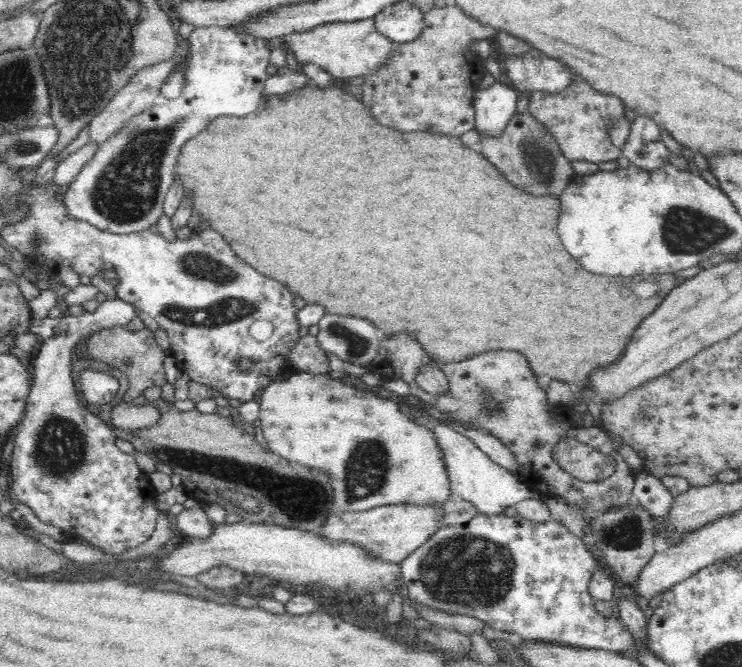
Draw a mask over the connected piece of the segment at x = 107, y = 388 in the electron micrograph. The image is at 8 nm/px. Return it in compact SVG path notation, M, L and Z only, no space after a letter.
M84 370L81 372L80 385L84 399L95 405L108 404L118 390L118 378L106 373Z

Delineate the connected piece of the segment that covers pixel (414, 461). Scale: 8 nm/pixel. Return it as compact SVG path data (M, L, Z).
M293 373L287 380L272 381L263 392L260 405L259 418L261 420L261 428L267 444L267 448L274 453L278 453L286 461L296 462L312 468L318 468L320 471L330 476L332 486L335 492L335 511L339 514L363 512L373 510L378 506L388 506L392 504L416 504L424 506L424 504L445 504L452 497L449 480L446 474L445 464L442 462L441 452L438 450L435 438L432 432L414 424L401 411L396 403L391 399L380 398L374 393L368 391L357 390L354 386L348 386L339 381L332 379L331 375L324 376L322 373Z

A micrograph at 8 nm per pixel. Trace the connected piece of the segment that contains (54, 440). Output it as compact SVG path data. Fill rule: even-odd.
M118 299L106 300L99 304L98 308L92 313L86 311L79 316L71 316L64 311L64 315L61 318L49 318L33 319L29 332L39 337L38 350L33 355L33 359L29 366L32 376L31 390L27 398L25 406L25 414L23 419L19 423L19 429L17 430L13 438L13 453L11 454L11 461L9 462L9 490L14 498L18 499L22 504L28 506L32 511L32 514L40 522L46 525L54 526L62 531L62 534L69 538L82 538L88 544L96 546L102 552L118 556L118 554L124 554L124 552L130 552L134 548L138 548L140 544L148 542L151 538L157 524L157 517L160 514L156 509L156 494L155 488L150 484L149 477L136 465L134 457L122 450L118 449L114 442L116 442L116 436L112 432L112 429L94 412L90 412L88 407L84 405L84 400L80 398L76 392L76 386L72 381L72 361L74 359L73 350L77 346L78 341L82 338L86 338L90 333L96 332L100 329L107 329L112 327L125 327L128 322L132 322L134 318L138 318L141 310L138 305L134 305L132 302L120 301Z

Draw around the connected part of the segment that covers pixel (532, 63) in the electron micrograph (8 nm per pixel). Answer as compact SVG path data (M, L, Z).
M537 49L518 59L507 58L506 68L510 86L520 95L558 95L570 89L575 82L571 69Z

